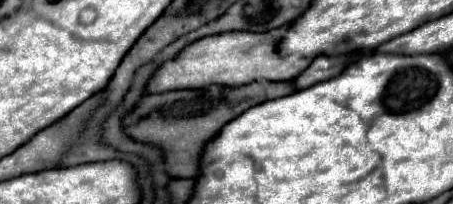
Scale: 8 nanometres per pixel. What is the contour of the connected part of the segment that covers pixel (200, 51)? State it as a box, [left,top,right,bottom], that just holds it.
[144,27,310,95]

